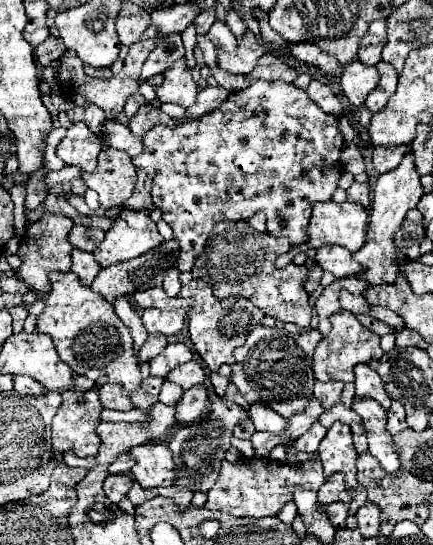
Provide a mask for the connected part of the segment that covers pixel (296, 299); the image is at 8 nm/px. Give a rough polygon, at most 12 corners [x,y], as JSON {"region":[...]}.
{"region":[[246,221],[210,231],[194,279],[308,327],[306,267],[274,267],[288,239]]}

